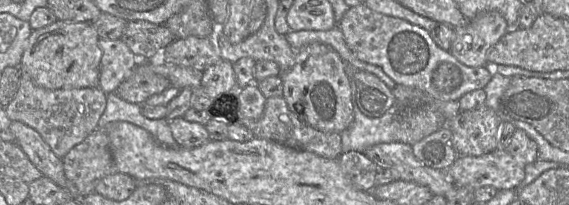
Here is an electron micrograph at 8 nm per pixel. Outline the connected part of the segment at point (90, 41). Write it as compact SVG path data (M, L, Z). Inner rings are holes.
M56 22L33 30L19 66L38 86L50 90L94 88L99 85L101 48L89 22Z

